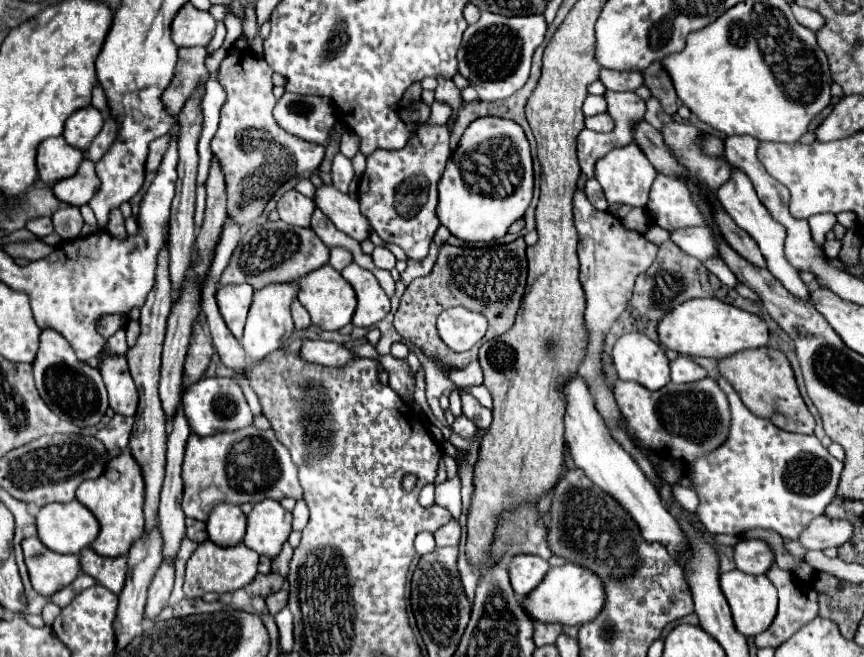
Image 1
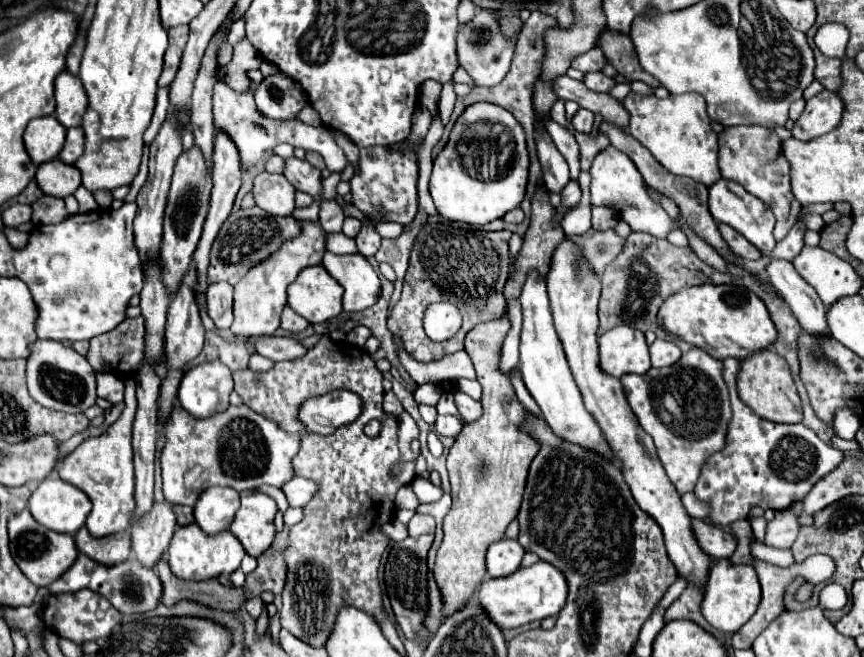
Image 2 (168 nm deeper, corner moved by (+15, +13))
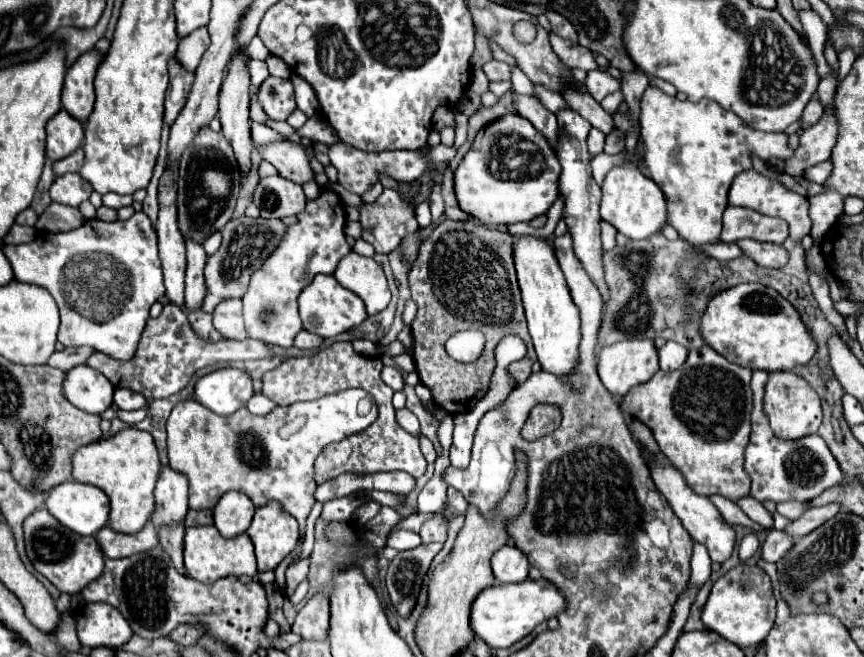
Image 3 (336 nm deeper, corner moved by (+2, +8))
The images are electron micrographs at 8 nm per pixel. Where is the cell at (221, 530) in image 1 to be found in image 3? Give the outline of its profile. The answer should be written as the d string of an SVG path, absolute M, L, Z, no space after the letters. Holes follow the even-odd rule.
M226 492L214 508L214 526L224 538L234 538L248 530L256 506L242 492Z

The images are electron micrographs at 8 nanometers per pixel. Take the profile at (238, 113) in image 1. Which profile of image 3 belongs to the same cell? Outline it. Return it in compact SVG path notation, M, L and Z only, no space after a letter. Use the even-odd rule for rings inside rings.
M338 142L330 146L330 162L338 170L338 178L342 180L342 186L358 196L362 196L366 190L370 190L382 174L392 176L396 182L408 184L416 178L420 178L432 164L426 160L428 148L424 146L422 150L392 150L392 152L362 152L358 148L350 148L344 142Z

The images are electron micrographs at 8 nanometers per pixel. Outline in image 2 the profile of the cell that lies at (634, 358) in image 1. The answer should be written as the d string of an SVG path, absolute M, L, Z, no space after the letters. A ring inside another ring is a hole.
M617 325L609 331L605 331L599 337L599 355L601 355L601 365L603 369L613 375L613 377L621 377L625 373L637 373L643 375L651 369L651 361L649 361L649 349L645 343L645 335L639 329L627 327L627 325Z

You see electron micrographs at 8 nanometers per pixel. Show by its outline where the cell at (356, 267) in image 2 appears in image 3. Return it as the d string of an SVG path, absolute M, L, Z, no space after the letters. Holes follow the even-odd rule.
M350 252L338 262L334 278L344 288L352 290L356 296L362 298L368 316L382 312L390 302L390 290L384 270L380 268L380 264L376 264L374 258Z

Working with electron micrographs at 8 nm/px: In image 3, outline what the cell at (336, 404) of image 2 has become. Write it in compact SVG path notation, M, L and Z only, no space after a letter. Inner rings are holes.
M346 390L346 392L338 392L334 396L324 396L324 398L318 398L312 402L296 402L286 408L276 408L266 416L254 416L248 412L248 408L242 408L232 416L218 416L212 410L208 410L206 406L198 404L196 400L178 402L172 408L172 414L168 418L168 458L170 458L170 466L174 470L182 470L188 476L188 482L190 482L188 506L192 510L204 510L204 508L212 510L216 506L218 498L230 490L244 492L256 506L264 506L270 500L280 502L282 510L288 512L290 516L294 516L300 524L300 544L292 558L292 564L298 562L302 556L302 544L304 544L304 536L306 536L306 518L316 502L316 498L314 498L314 490L316 490L314 460L316 460L318 452L322 452L324 446L344 440L346 436L368 428L376 420L374 406L368 414L358 412L358 402L362 398L366 398L366 392Z

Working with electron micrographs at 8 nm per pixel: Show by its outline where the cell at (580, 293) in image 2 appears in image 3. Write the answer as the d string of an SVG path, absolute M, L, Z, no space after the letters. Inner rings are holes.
M564 108L562 112L556 112L558 118L558 130L568 136L568 140L558 140L558 160L562 164L562 174L560 174L560 192L564 196L564 222L568 226L568 232L574 242L576 256L582 260L586 272L594 280L594 284L600 288L604 300L608 296L608 288L602 276L602 244L600 244L600 186L592 178L592 168L590 168L590 154L586 148L586 138L590 132L590 122L584 120L578 112Z

